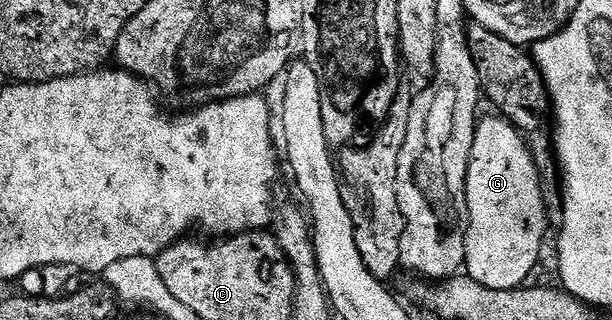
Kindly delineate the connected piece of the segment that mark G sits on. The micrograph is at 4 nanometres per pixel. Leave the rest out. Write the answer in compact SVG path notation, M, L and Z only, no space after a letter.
M491 114L488 120L480 119L475 125L473 148L467 163L467 211L465 213L467 259L465 261L465 272L466 275L472 276L477 282L481 282L481 286L489 286L489 290L509 290L526 285L528 283L527 275L534 270L535 263L539 260L539 251L543 248L543 235L547 232L547 208L543 205L543 188L539 185L539 172L535 169L535 160L531 157L526 142L522 139L526 140L518 128L514 128L508 120L504 120L495 114Z

